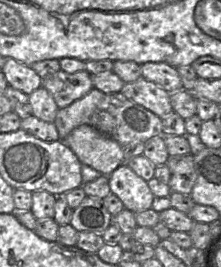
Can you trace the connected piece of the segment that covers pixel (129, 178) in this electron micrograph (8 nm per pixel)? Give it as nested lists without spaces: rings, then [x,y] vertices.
[[[127,164],[120,165],[109,176],[110,191],[133,213],[152,208],[155,196],[147,181],[137,175]]]

